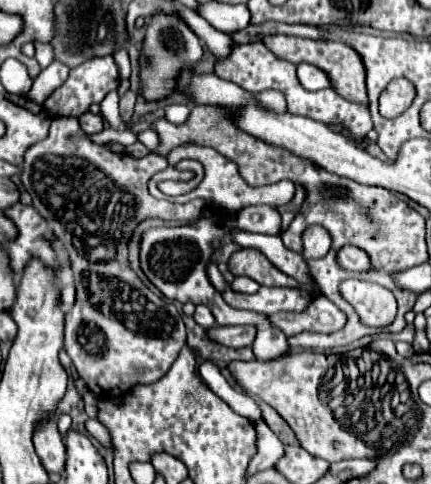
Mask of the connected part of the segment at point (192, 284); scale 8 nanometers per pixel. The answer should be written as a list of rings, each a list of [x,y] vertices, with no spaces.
[[[227,216],[225,224],[217,218],[201,218],[193,224],[179,226],[179,228],[151,228],[143,234],[141,242],[141,268],[147,274],[147,278],[169,298],[179,302],[193,302],[193,304],[205,304],[213,312],[219,326],[227,324],[255,324],[259,328],[259,334],[255,338],[255,358],[261,362],[281,358],[289,354],[289,344],[285,334],[271,326],[269,320],[261,314],[247,312],[247,310],[235,310],[225,304],[223,296],[213,288],[207,276],[207,266],[213,258],[213,242],[221,240],[229,228],[235,226],[235,218]]]

